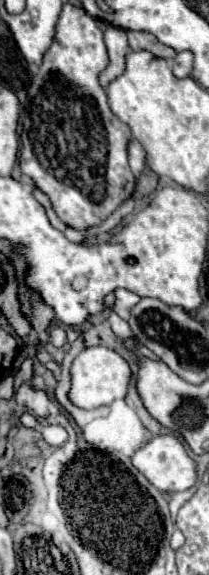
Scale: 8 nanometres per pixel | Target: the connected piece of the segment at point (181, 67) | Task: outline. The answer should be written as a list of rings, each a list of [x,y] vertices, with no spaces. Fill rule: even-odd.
[[[190,51],[178,53],[174,61],[176,63],[172,65],[172,69],[174,69],[174,75],[176,77],[188,77],[192,73],[192,53]]]

